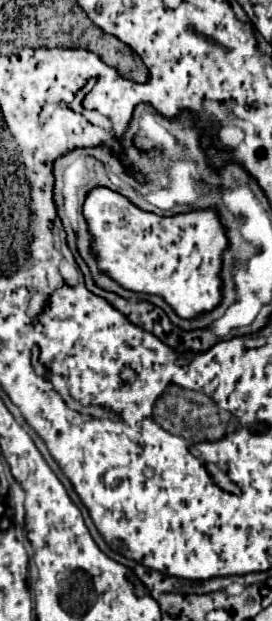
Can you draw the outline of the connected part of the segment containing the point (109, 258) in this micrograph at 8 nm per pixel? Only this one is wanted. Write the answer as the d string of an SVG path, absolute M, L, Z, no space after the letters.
M94 186L86 194L82 214L92 236L90 250L98 260L100 272L108 274L122 288L162 296L186 320L212 312L222 302L220 272L228 238L214 208L158 216L140 210L120 192Z

